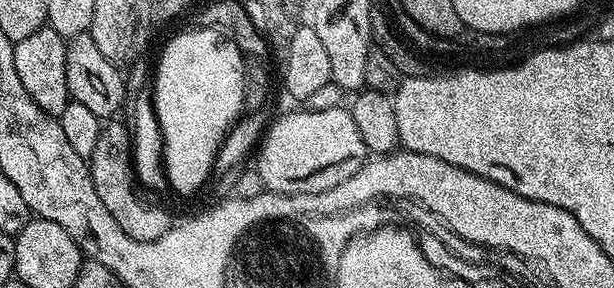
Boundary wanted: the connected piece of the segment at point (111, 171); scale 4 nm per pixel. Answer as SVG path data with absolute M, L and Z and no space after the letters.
M111 119L100 128L97 147L93 147L89 164L93 187L97 187L101 203L105 203L105 211L109 211L113 219L117 219L117 227L121 227L125 235L129 235L135 241L156 241L161 239L161 235L165 235L165 231L171 229L173 218L161 206L150 205L137 188L132 153L132 130L126 124L123 126L119 119Z

